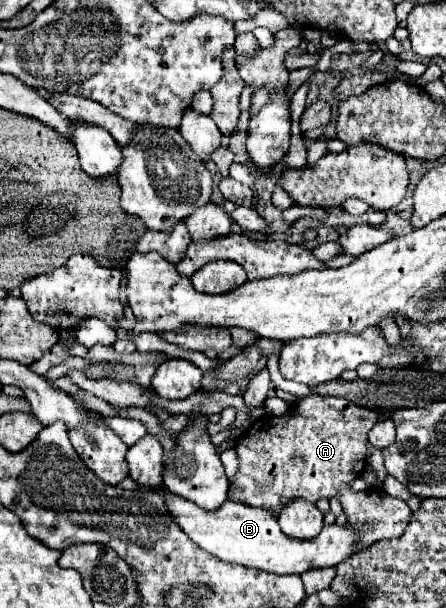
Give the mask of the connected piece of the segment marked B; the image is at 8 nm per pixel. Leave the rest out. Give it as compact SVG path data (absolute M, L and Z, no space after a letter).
M164 491L164 497L168 511L170 515L174 515L178 527L182 527L182 531L204 551L228 563L256 567L274 575L300 575L310 569L336 567L360 553L360 531L354 531L350 523L324 525L320 535L316 535L314 539L290 539L284 531L280 531L274 511L264 511L264 507L250 507L244 503L226 501L216 511L204 511L192 501L180 499L178 495L172 495L168 491Z

